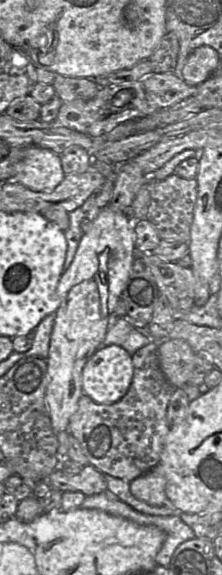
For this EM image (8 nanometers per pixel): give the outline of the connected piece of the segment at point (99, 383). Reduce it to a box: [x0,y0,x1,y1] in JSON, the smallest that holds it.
[82,345,133,404]

